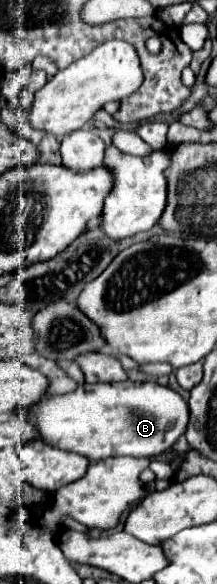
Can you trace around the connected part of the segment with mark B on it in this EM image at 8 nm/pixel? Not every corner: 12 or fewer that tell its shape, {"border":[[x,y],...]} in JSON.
{"border":[[156,381],[80,385],[32,407],[40,439],[92,461],[156,457],[188,427]]}

